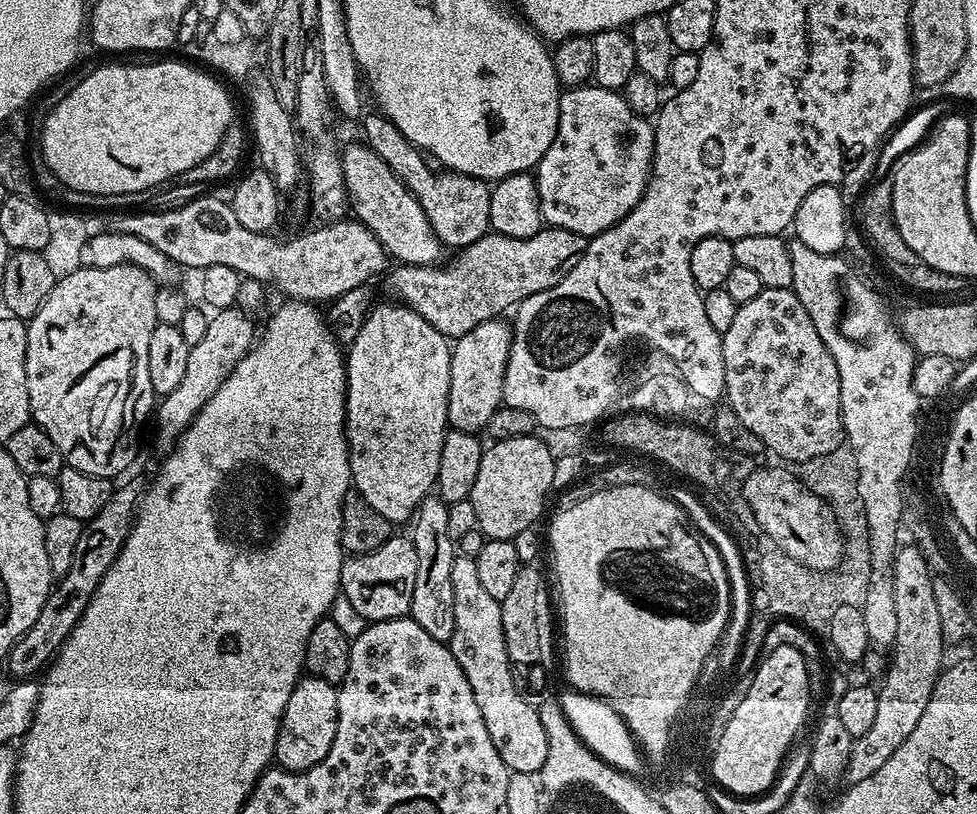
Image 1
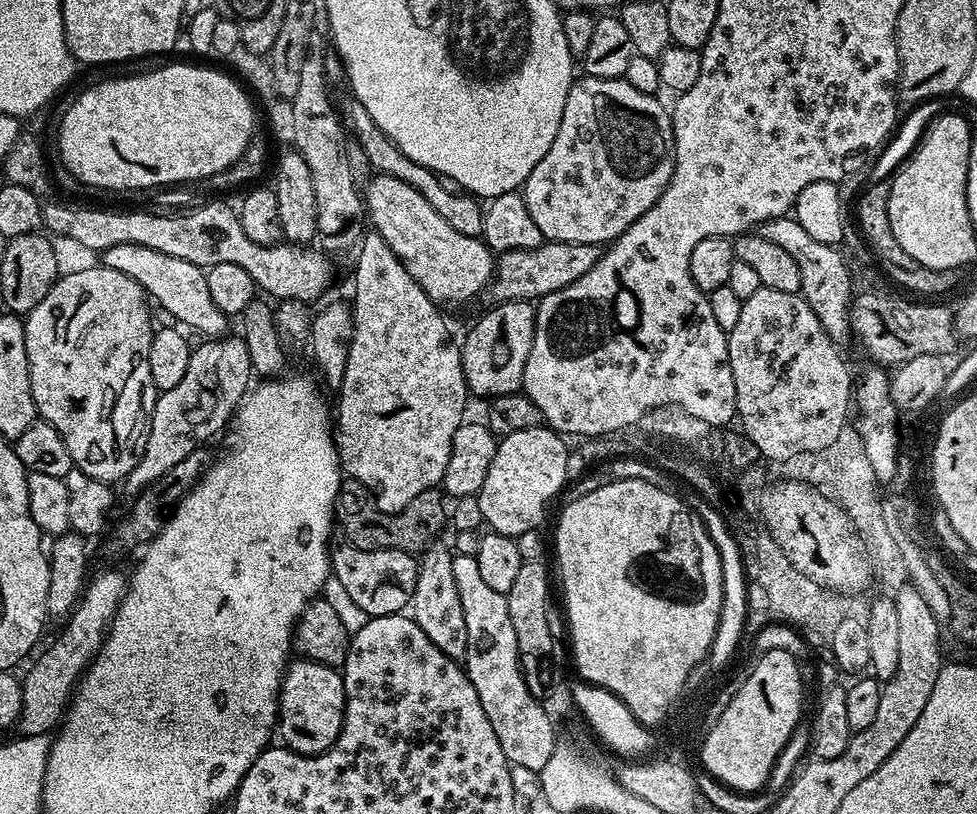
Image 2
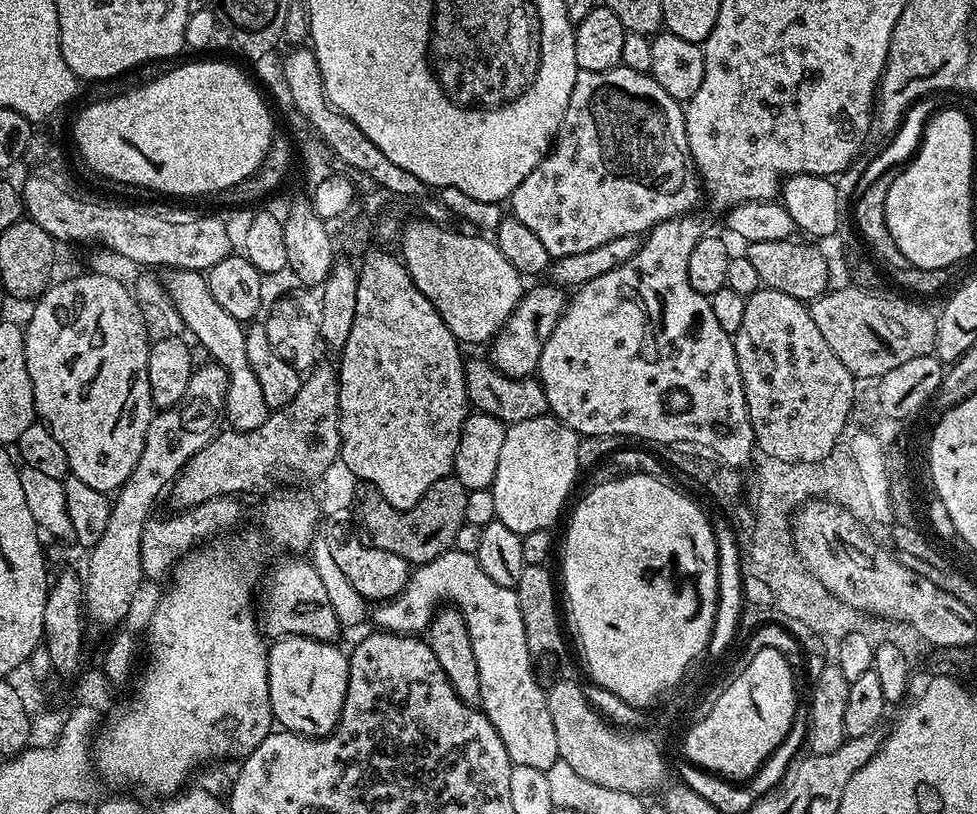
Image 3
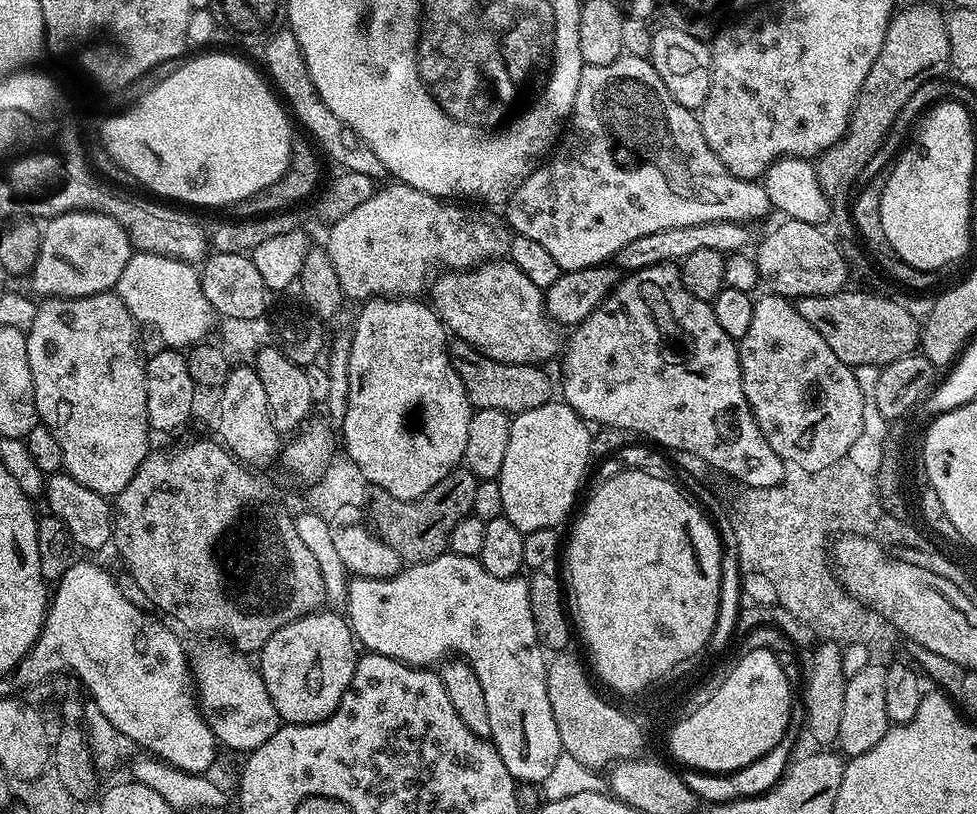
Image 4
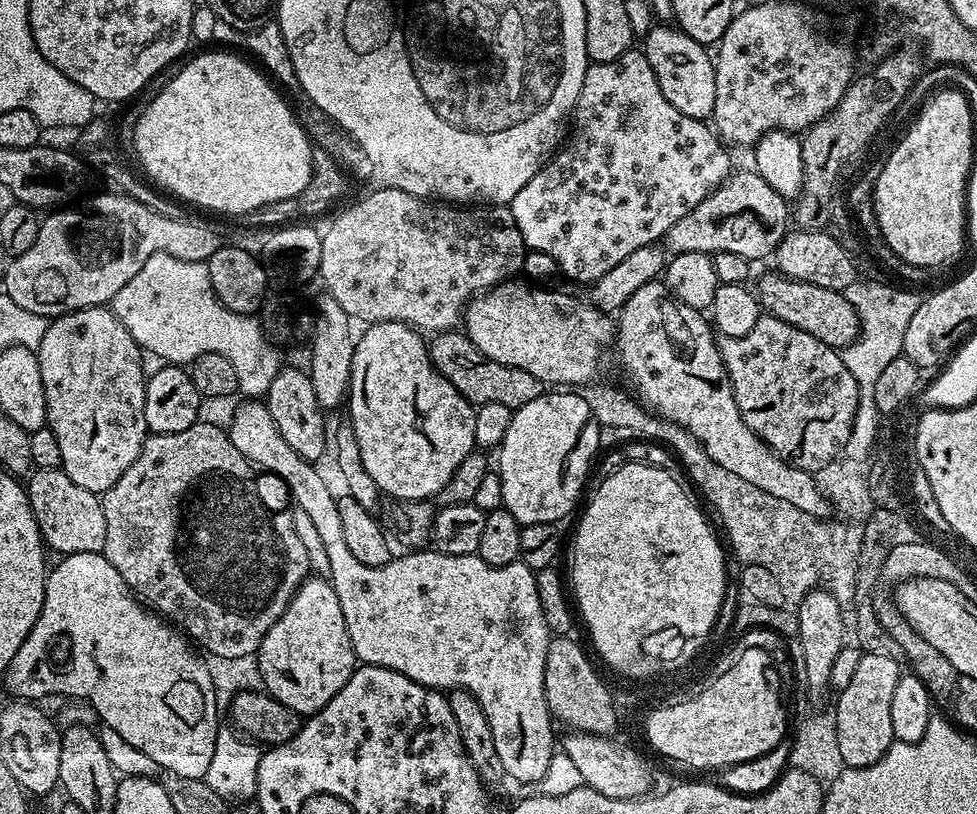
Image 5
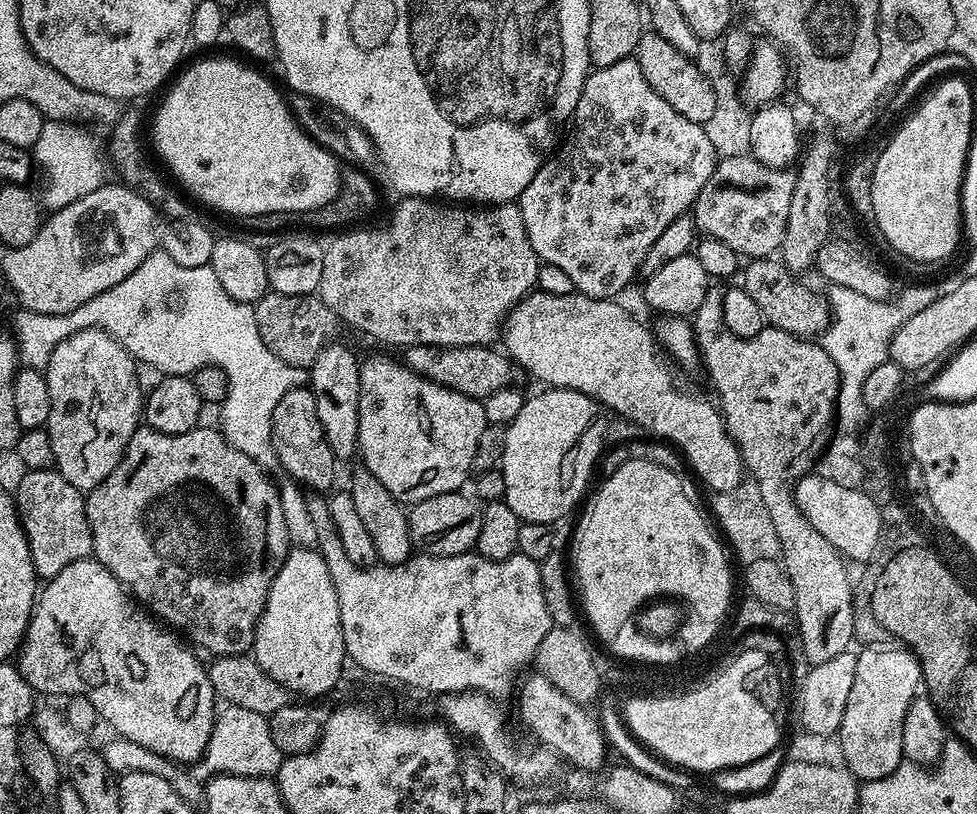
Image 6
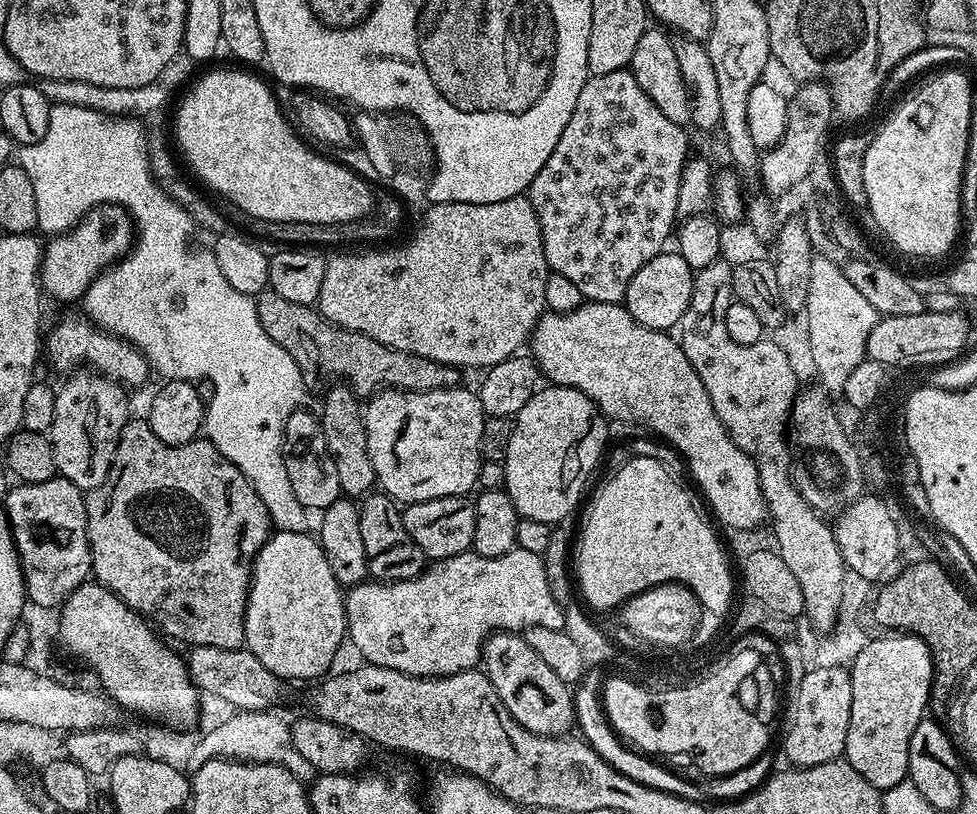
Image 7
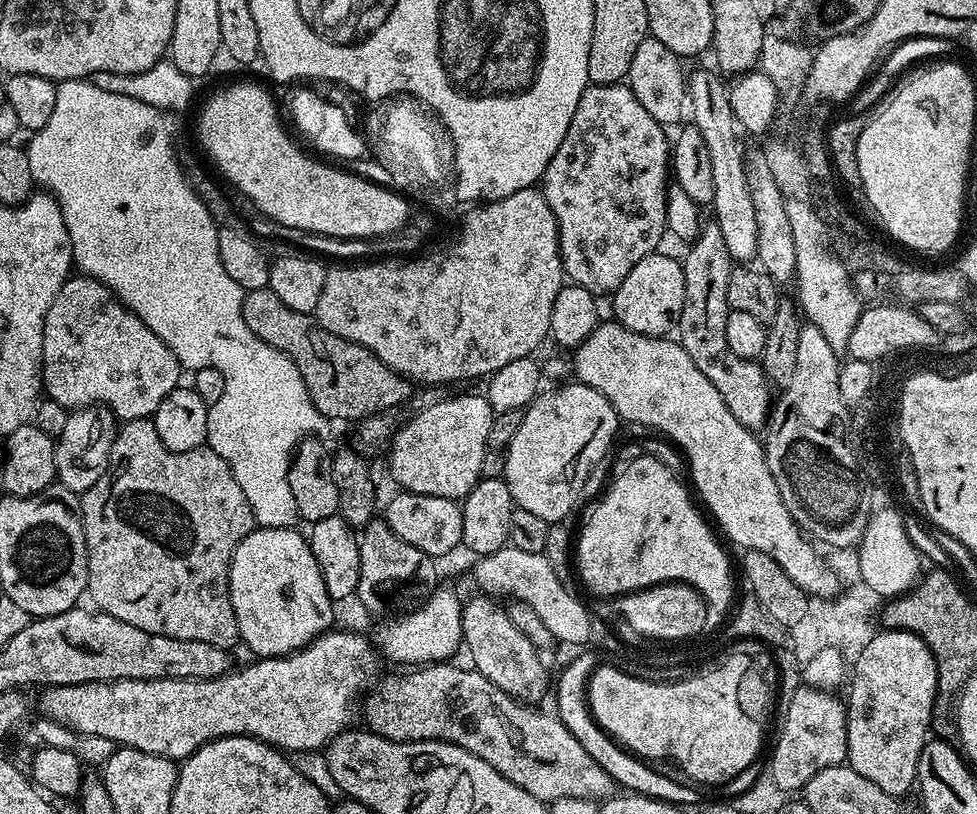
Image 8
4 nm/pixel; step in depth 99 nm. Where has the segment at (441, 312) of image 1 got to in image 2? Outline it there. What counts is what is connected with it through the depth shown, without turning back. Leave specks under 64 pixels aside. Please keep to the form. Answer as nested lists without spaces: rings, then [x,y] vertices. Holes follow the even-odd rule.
[[[549,240],[539,244],[534,250],[510,250],[499,253],[494,264],[494,275],[490,281],[490,293],[493,301],[529,301],[538,302],[546,294],[554,294],[554,290],[562,290],[562,286],[570,286],[570,282],[578,282],[594,262],[598,262],[602,248],[599,244],[575,244],[574,242],[554,242]]]

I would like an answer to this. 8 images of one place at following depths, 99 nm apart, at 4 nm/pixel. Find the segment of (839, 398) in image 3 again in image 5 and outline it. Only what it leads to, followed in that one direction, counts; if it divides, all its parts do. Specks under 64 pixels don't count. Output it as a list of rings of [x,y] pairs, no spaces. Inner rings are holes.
[[[771,314],[760,315],[758,322],[754,326],[754,330],[750,330],[750,334],[746,334],[742,338],[720,336],[717,339],[716,345],[724,363],[724,369],[728,371],[728,381],[732,383],[734,402],[738,402],[738,410],[742,414],[742,422],[746,422],[746,426],[750,426],[750,430],[754,430],[754,434],[758,434],[758,438],[762,438],[762,442],[769,444],[784,459],[793,460],[796,467],[811,472],[821,471],[827,465],[825,464],[826,456],[834,456],[836,454],[838,456],[843,453],[844,446],[848,442],[851,429],[853,428],[860,388],[856,384],[855,376],[846,368],[846,363],[843,362],[841,353],[837,349],[826,346],[826,342],[818,342],[818,338],[814,338],[814,334],[806,334],[806,330],[798,330],[798,326],[790,326]]]

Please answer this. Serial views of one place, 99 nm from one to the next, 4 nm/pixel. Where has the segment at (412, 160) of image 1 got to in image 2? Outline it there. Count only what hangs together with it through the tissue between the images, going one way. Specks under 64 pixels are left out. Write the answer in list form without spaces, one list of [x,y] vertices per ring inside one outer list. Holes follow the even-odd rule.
[[[356,106],[353,109],[352,128],[356,131],[353,132],[354,138],[365,148],[373,169],[394,170],[395,175],[402,180],[407,180],[410,186],[414,186],[414,190],[422,193],[430,202],[430,206],[434,206],[434,210],[438,210],[438,214],[442,214],[442,218],[446,218],[446,222],[450,222],[450,226],[454,226],[454,230],[458,230],[467,236],[480,236],[482,222],[484,221],[481,201],[465,194],[463,191],[453,190],[437,173],[418,166],[418,162],[410,162],[410,158],[406,158],[394,146],[394,142],[390,142],[390,138],[386,138],[382,134],[382,130],[378,130],[378,126],[370,118],[370,114],[366,114],[364,108]]]

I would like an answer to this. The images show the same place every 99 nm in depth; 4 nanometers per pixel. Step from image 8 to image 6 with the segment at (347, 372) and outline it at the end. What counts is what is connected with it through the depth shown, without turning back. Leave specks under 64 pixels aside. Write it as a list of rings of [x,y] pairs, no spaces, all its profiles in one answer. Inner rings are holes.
[[[270,290],[254,307],[262,342],[266,342],[271,352],[291,368],[311,369],[314,358],[318,358],[326,345],[337,339],[336,331],[342,328],[341,321],[336,319],[330,306],[326,306],[326,302],[322,302],[316,294],[287,296]],[[409,344],[403,349],[403,363],[414,374],[426,378],[443,388],[466,394],[470,398],[483,401],[494,390],[523,385],[526,373],[512,361],[511,356],[492,346],[426,346]]]

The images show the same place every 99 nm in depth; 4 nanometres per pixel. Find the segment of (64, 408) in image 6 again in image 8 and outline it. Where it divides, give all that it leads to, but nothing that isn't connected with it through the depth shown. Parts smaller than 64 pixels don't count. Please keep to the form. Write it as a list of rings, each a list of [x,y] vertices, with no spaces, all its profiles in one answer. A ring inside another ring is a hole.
[[[93,406],[69,411],[66,430],[56,440],[56,480],[71,492],[83,494],[108,469],[118,421],[107,408]]]

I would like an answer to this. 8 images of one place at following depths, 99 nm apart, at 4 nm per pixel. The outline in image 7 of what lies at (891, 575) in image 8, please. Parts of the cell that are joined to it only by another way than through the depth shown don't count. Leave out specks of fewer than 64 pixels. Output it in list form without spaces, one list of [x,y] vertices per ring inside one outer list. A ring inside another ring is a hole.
[[[865,494],[852,501],[835,517],[834,531],[844,567],[853,577],[860,577],[869,582],[876,579],[891,566],[900,552],[900,528],[892,517],[892,512],[883,504],[879,495]]]

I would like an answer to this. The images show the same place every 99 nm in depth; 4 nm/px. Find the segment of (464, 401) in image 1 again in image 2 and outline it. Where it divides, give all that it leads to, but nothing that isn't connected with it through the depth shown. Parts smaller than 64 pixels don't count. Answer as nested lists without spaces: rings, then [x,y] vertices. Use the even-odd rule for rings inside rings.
[[[503,301],[492,307],[461,343],[463,376],[475,397],[491,398],[519,391],[524,381],[530,346],[533,345],[536,313],[529,301]]]

